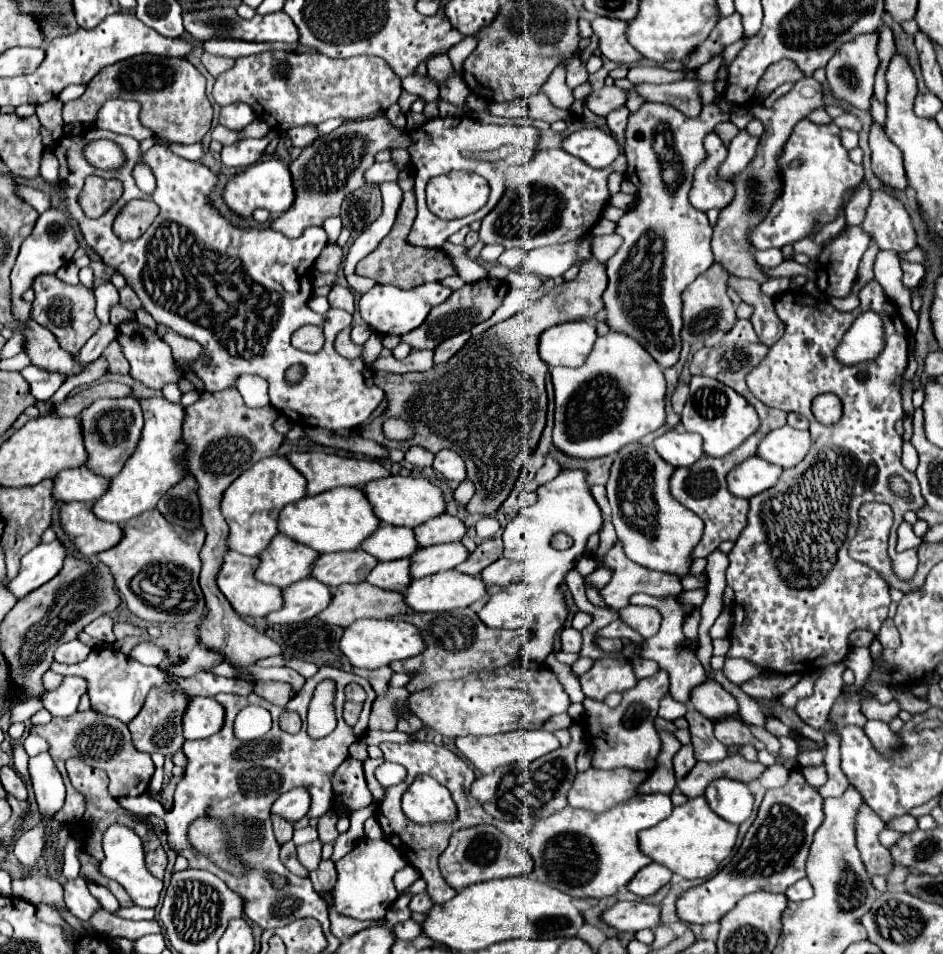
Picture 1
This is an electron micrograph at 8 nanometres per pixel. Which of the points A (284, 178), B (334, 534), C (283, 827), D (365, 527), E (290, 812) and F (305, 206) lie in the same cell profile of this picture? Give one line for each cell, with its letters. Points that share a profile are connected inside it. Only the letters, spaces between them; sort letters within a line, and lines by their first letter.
A
B D
C
E
F

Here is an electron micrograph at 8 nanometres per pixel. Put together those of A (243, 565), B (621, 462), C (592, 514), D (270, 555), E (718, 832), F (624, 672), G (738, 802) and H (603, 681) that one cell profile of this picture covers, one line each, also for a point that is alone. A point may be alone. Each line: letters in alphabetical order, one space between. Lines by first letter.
A
B
C
D
E
F H
G

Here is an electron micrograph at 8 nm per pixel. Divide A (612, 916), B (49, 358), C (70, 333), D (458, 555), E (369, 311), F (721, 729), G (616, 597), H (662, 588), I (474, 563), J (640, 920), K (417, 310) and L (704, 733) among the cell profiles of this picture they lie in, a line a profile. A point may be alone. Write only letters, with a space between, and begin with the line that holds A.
A J
B
C
D
E K
F
G H
I
L

